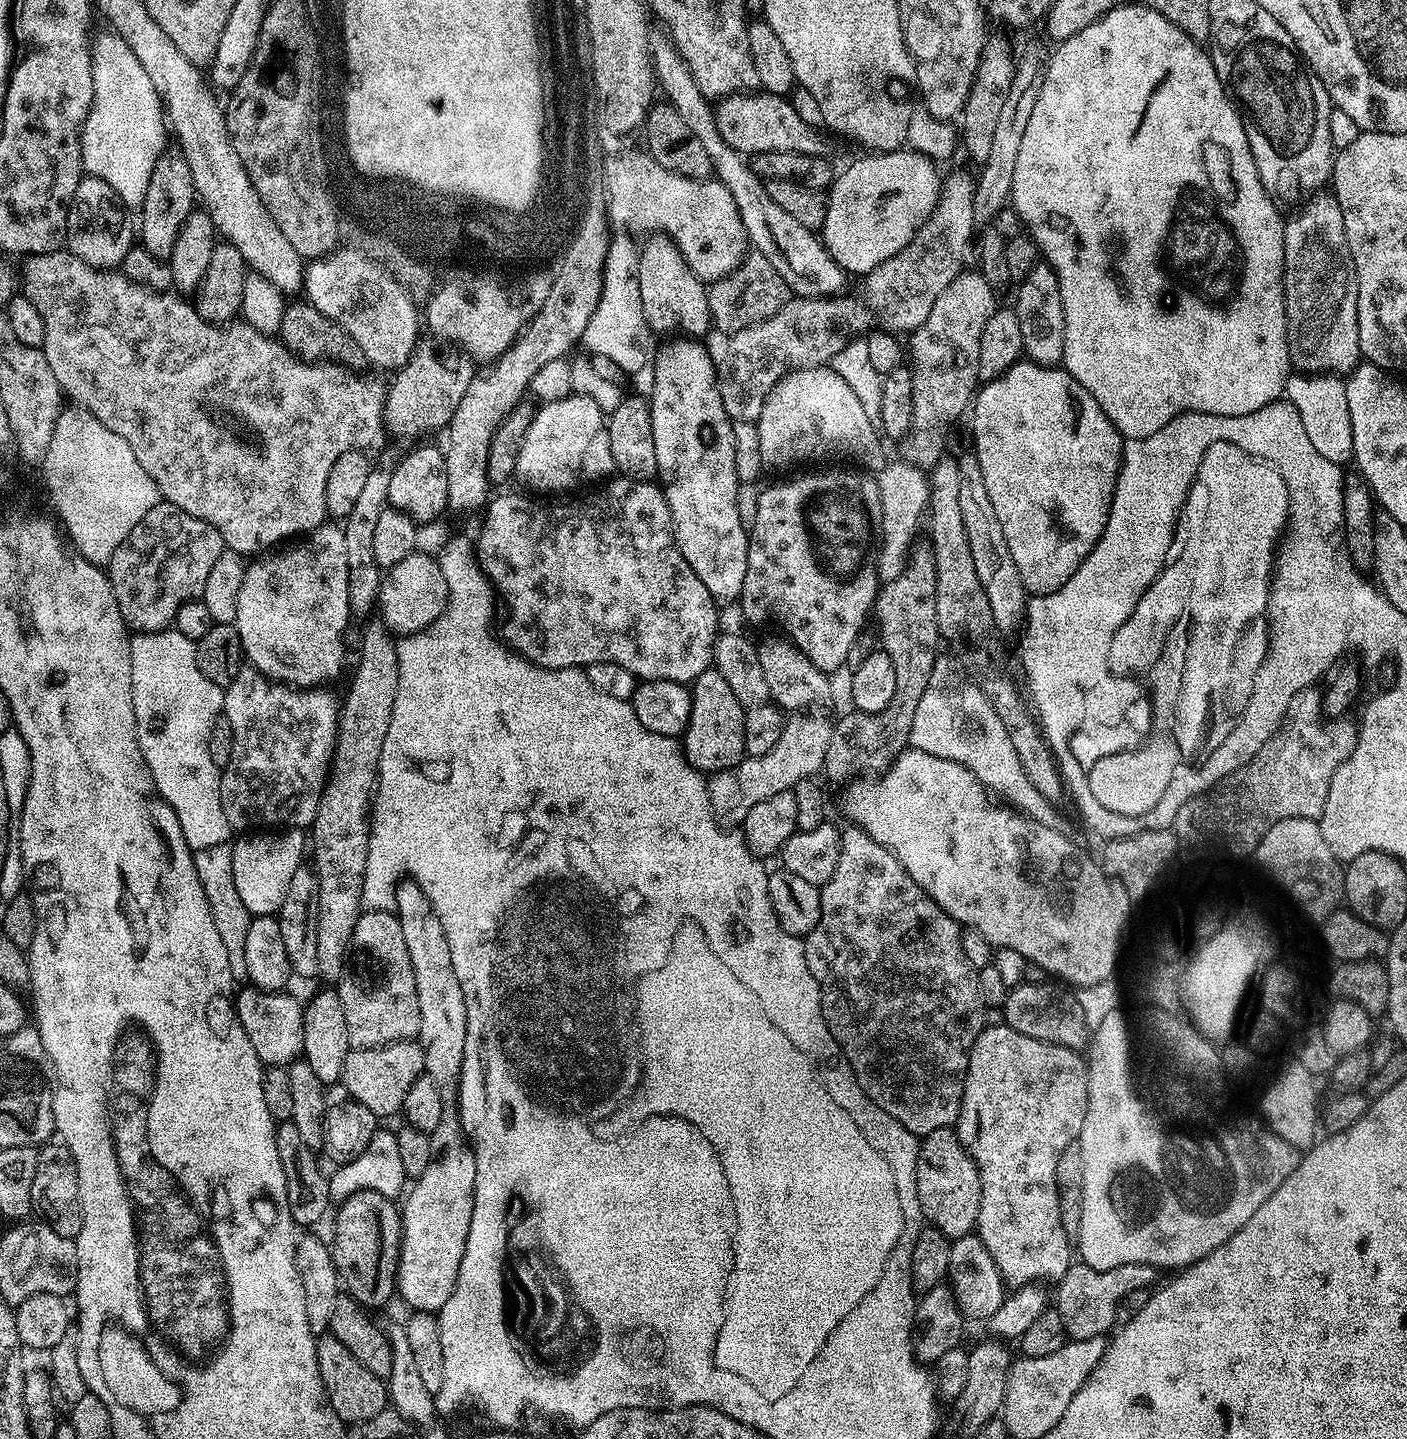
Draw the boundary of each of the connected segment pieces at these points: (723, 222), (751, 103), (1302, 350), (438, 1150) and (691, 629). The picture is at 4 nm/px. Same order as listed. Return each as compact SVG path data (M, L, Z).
M647 151L641 152L616 152L613 156L610 154L603 157L603 181L604 194L607 200L608 223L613 229L619 230L624 234L631 234L633 237L640 238L645 234L663 234L670 237L678 246L678 250L682 254L682 258L686 258L686 262L690 266L690 270L694 270L694 274L698 279L711 282L726 278L739 264L744 261L746 253L749 251L748 235L742 226L742 214L738 214L738 206L734 206L734 198L730 195L730 190L726 190L726 186L715 178L706 180L691 180L682 174L674 174L674 170L666 170L666 166L662 166L657 160Z
M753 90L737 92L735 96L725 96L715 105L716 121L718 130L722 130L722 138L734 146L734 150L744 153L745 157L751 158L763 152L793 152L794 154L810 154L811 156L827 157L832 144L813 125L802 122L802 118L792 105L791 99L776 96L772 92Z
M1328 190L1307 197L1297 208L1284 222L1284 309L1292 368L1297 373L1347 374L1362 357L1358 342L1358 278L1346 242L1342 210Z
M404 878L396 888L394 915L400 920L402 938L406 942L406 950L410 950L410 966L414 966L418 1014L422 1014L418 1042L424 1055L424 1075L432 1079L434 1086L438 1086L444 1103L442 1122L438 1122L436 1129L430 1133L433 1155L430 1166L426 1166L426 1170L415 1177L413 1184L416 1185L413 1188L411 1185L403 1197L405 1200L400 1213L400 1257L396 1263L394 1288L398 1296L409 1304L409 1309L436 1314L442 1306L446 1306L446 1298L450 1298L450 1294L456 1289L458 1266L462 1264L462 1254L466 1250L466 1234L470 1230L470 1214L474 1208L474 1154L460 1125L456 1107L456 1090L460 1087L460 1071L466 1046L466 998L462 998L462 986L458 982L458 974L454 974L446 930L442 930L442 922L438 914L434 914L426 894L422 894L422 890L410 878Z
M612 478L603 485L601 492L593 496L584 496L581 500L572 500L569 504L539 504L531 495L519 496L516 492L508 492L505 496L493 495L483 509L484 525L480 528L480 537L474 540L476 561L484 571L484 577L492 585L499 603L508 607L504 616L504 632L502 639L511 651L523 656L531 664L543 668L575 668L587 666L594 662L614 662L618 666L626 666L637 681L669 680L688 686L712 664L712 651L716 645L716 637L721 631L720 616L716 600L694 570L682 558L674 539L670 506L664 497L664 489L659 483L651 480L630 480Z

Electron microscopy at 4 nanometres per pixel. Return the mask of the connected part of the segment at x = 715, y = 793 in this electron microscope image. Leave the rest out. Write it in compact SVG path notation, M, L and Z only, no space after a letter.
M796 714L785 719L782 734L770 754L745 755L735 768L714 772L707 777L710 806L717 821L732 826L743 825L746 814L750 814L758 802L771 798L774 794L791 792L798 782L815 777L823 769L833 721L816 715L820 714Z

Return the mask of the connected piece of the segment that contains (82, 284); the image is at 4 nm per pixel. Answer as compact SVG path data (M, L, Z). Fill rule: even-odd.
M67 250L48 252L44 256L30 256L23 264L22 292L30 298L30 302L34 302L34 306L38 306L42 313L42 322L46 322L46 342L42 351L46 362L50 362L50 370L54 370L54 378L58 378L61 393L67 399L69 396L73 405L90 410L90 414L94 414L94 418L98 418L98 422L102 422L106 430L114 430L118 438L126 438L126 442L130 442L130 450L134 450L134 458L138 458L138 466L142 466L142 470L146 470L146 474L154 478L161 497L167 503L186 510L186 514L194 514L194 518L210 522L210 526L218 530L225 549L229 552L239 552L241 556L248 558L253 554L263 554L275 549L289 538L296 538L319 528L328 516L326 478L330 476L334 462L338 462L338 458L342 458L342 454L350 450L371 449L371 444L380 435L385 435L386 384L372 376L359 380L356 377L359 375L343 364L305 362L280 343L275 335L259 332L243 318L230 320L227 324L211 324L200 317L200 312L191 299L172 290L155 292L146 286L138 286L133 280L127 280L123 271L95 268Z

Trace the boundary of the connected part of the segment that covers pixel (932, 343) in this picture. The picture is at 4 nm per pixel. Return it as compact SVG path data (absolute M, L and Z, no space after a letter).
M965 270L959 272L938 294L934 302L934 307L930 310L930 315L926 317L926 322L918 326L910 334L912 340L912 381L914 382L914 414L912 415L912 429L907 432L903 440L899 441L899 455L907 460L909 464L916 468L931 470L937 462L945 459L944 434L954 420L960 415L969 411L970 405L978 391L978 346L982 338L982 330L986 327L986 321L990 319L990 314L994 314L998 307L996 301L997 289L986 280L979 270Z

